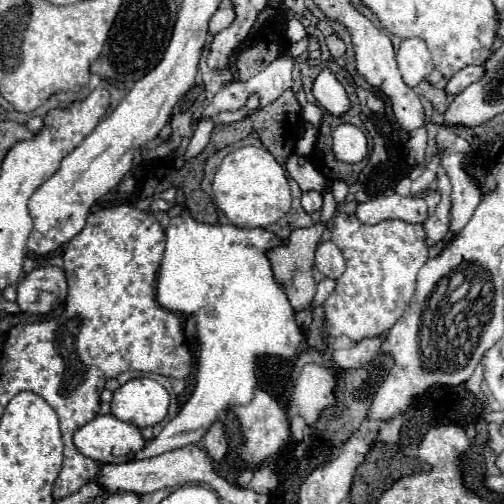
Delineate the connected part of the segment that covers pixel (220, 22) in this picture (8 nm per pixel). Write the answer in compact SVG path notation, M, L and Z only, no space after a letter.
M222 8L222 10L218 10L214 16L212 16L212 20L210 20L210 34L218 34L220 30L224 30L224 28L228 28L230 24L232 24L232 20L234 20L234 10L232 8Z

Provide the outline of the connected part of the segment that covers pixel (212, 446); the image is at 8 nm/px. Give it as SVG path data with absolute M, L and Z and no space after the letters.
M216 420L216 424L212 424L212 428L208 428L208 432L204 436L204 448L206 448L206 452L214 460L220 460L220 458L226 456L226 452L228 452L228 440L224 436L224 424L222 424L222 420Z

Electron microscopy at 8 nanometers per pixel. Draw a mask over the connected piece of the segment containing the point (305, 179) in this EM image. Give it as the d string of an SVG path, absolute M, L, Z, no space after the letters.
M296 154L288 158L288 162L286 162L286 170L288 170L288 174L298 182L298 186L300 186L302 192L316 190L316 192L324 194L324 192L330 188L330 182L328 182L328 180L326 180L326 178L324 178L324 176L310 164L310 162L300 164Z

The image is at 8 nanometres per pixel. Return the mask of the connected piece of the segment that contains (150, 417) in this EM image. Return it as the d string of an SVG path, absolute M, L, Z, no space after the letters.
M136 378L114 392L112 414L138 428L154 426L164 420L170 404L166 388L152 378Z

